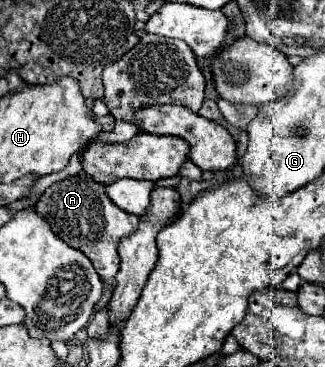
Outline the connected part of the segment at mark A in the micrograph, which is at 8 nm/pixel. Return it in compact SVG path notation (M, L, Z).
M75 174L49 186L35 204L35 210L53 224L53 230L69 246L75 246L93 262L103 282L115 286L115 274L119 270L119 254L117 254L119 240L131 236L137 230L139 216L125 214L121 208L117 208L107 198L105 186L85 174Z

